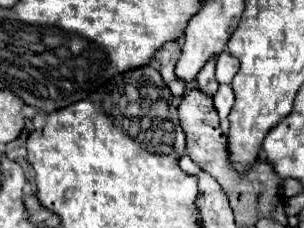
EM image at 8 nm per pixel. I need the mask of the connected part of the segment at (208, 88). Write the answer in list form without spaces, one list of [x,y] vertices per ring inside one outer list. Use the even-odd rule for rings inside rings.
[[[213,56],[213,60],[209,60],[201,72],[197,74],[197,82],[199,82],[199,88],[205,92],[205,94],[215,94],[217,88],[219,88],[219,82],[215,80],[215,60],[217,56]]]

